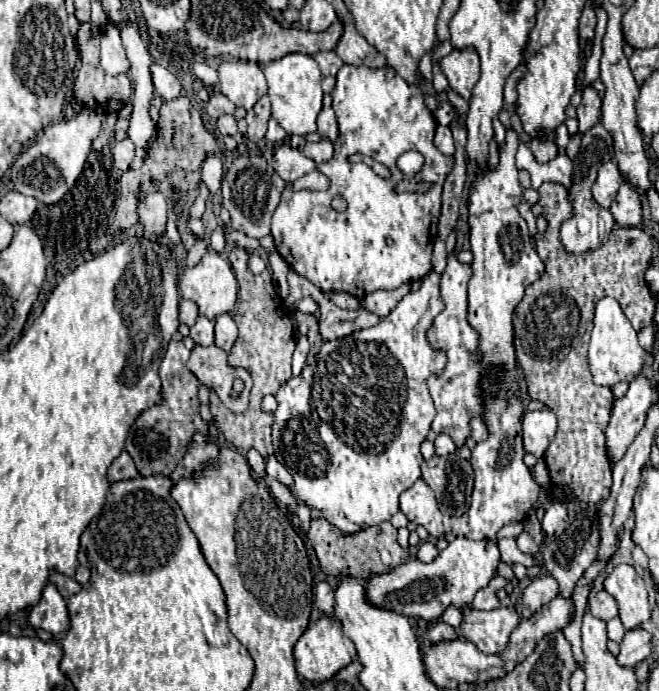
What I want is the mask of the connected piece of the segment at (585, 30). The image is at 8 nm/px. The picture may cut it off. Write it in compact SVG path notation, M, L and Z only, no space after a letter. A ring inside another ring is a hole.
M587 4L585 10L583 10L583 14L581 14L581 18L579 18L579 38L581 38L581 42L593 40L595 24L597 24L595 12L593 12L593 8Z

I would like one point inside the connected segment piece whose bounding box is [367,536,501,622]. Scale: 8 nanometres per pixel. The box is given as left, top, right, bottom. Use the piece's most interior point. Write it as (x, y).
(415, 589)

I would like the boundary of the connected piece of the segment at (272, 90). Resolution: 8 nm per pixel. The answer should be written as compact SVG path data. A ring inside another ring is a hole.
M291 52L279 60L273 60L265 66L265 78L269 84L269 98L271 98L271 114L273 118L285 128L287 134L307 136L317 130L317 114L321 112L321 70L315 64L313 56Z

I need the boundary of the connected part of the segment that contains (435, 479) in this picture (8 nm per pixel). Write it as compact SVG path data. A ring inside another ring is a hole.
M455 456L421 462L421 478L437 496L439 510L445 516L461 516L471 504L473 492L473 468L469 460Z

